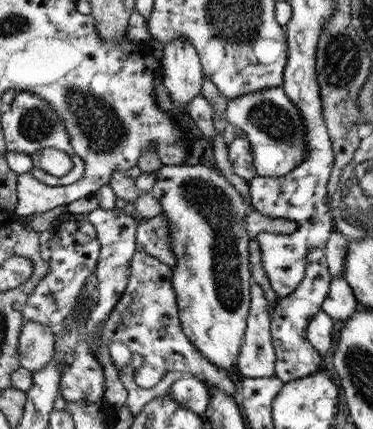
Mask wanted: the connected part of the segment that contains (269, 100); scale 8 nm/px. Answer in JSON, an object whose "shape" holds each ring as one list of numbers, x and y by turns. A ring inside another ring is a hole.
{"shape":[[271,87,262,91,248,93,243,98,231,99,226,104,227,121,238,128,247,140,250,140,252,148,254,167,258,176,282,177,291,172,306,155,306,128,299,109,291,102,285,94,283,87]]}

